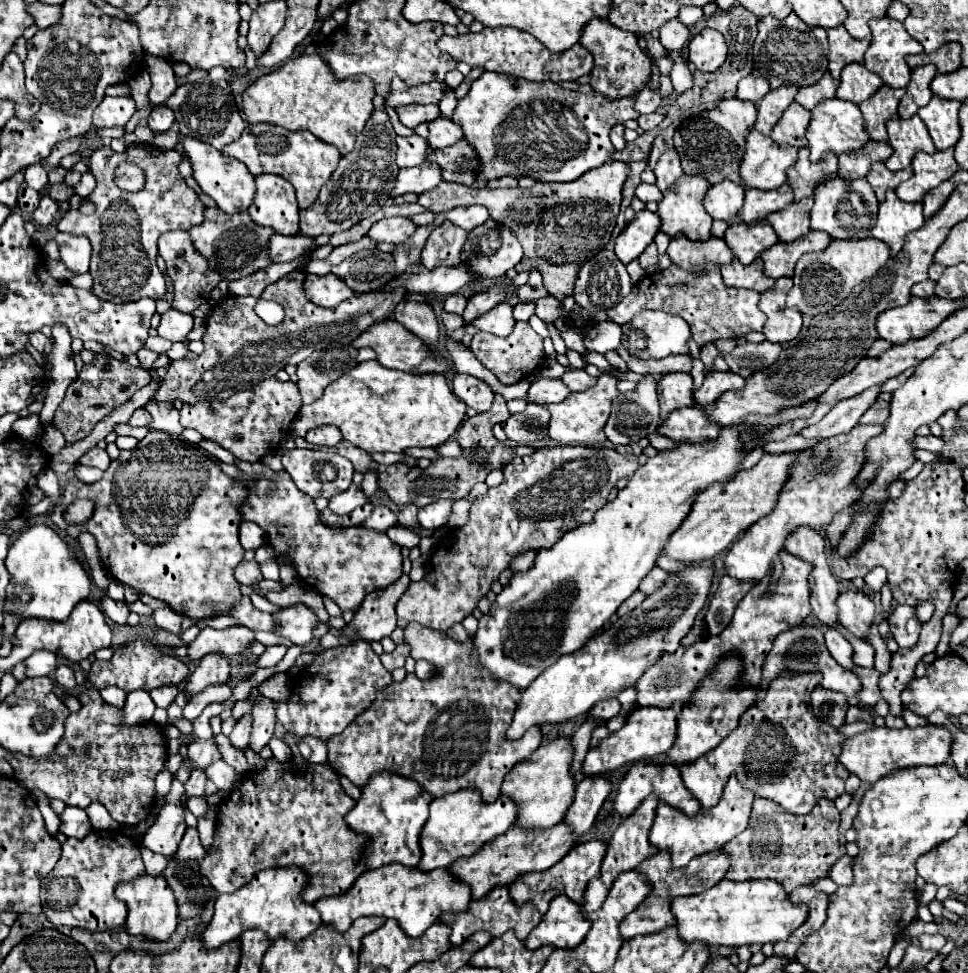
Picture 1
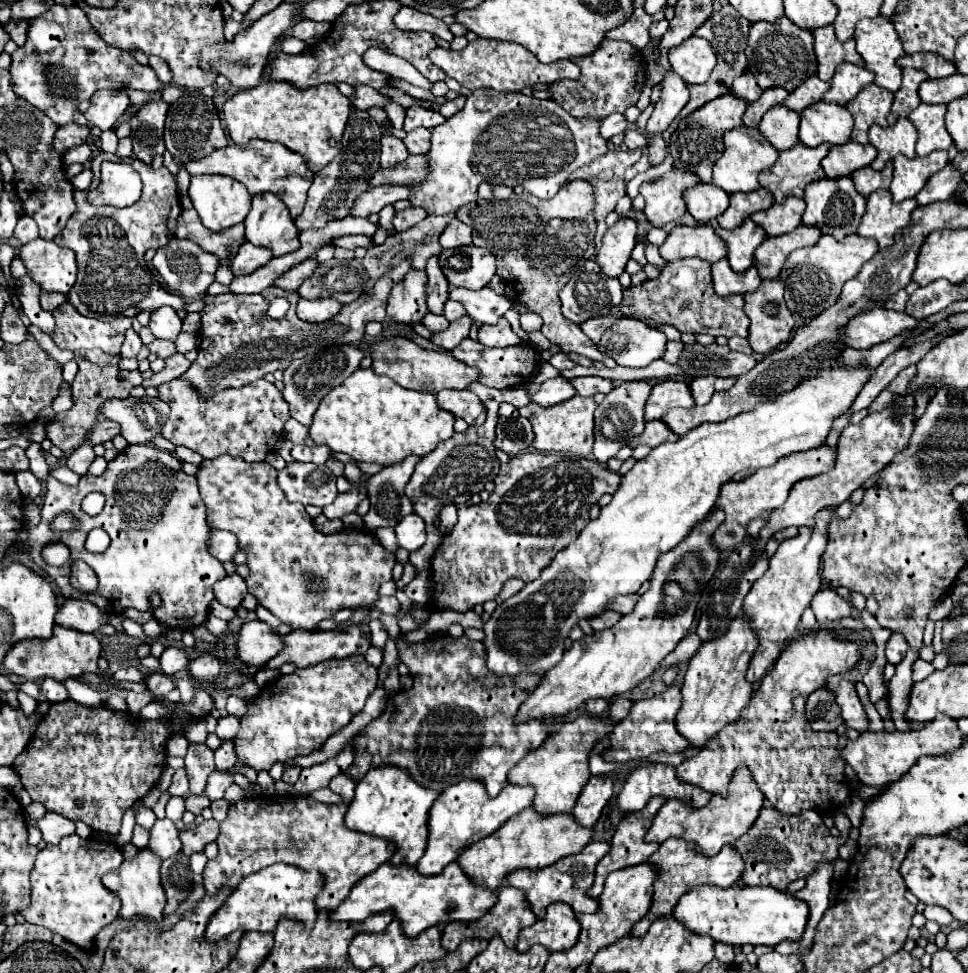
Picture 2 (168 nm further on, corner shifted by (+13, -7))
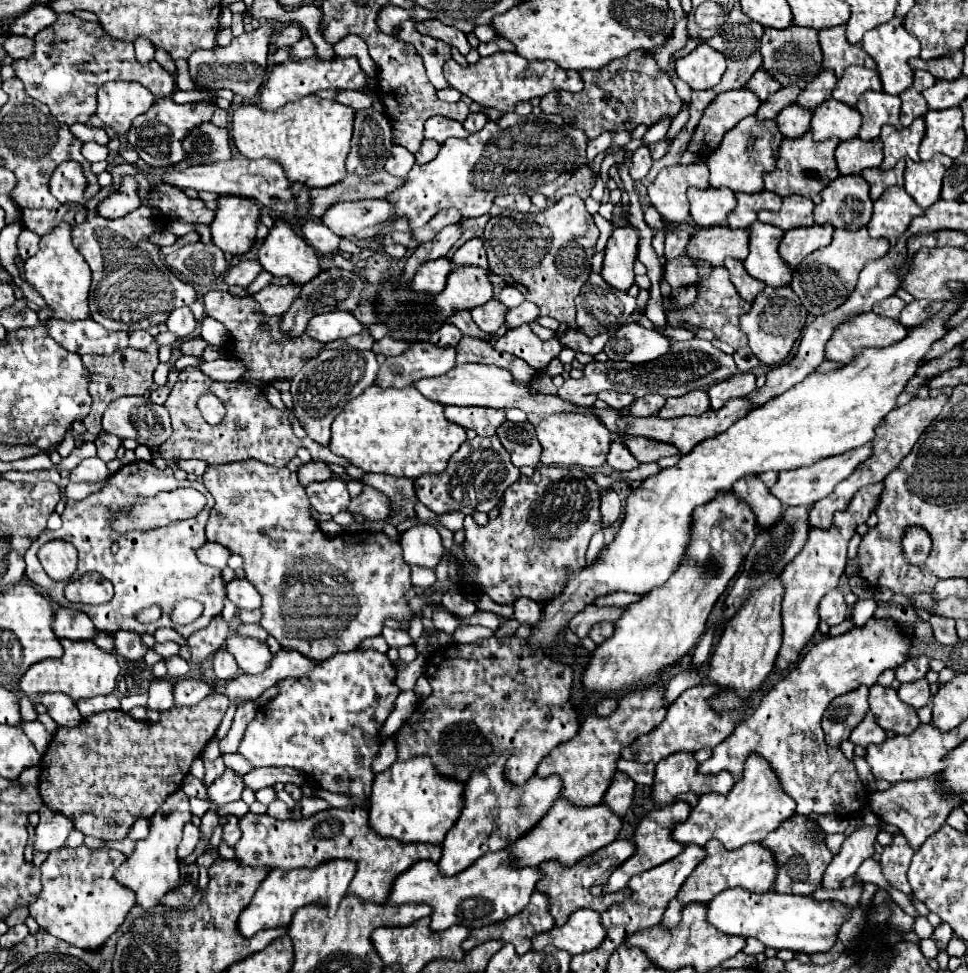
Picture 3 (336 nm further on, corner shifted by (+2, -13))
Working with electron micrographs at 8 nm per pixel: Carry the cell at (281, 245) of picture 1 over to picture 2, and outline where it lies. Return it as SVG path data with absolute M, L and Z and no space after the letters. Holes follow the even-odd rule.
M246 241L234 257L232 273L234 275L248 275L248 273L264 267L270 259L272 259L272 251L268 251L268 247L256 247Z

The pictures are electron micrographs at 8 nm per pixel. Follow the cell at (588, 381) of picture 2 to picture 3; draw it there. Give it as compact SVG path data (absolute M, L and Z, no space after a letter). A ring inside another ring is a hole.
M603 391L597 397L605 401L611 409L625 409L635 401L635 397L631 397L629 393L617 393L617 391Z

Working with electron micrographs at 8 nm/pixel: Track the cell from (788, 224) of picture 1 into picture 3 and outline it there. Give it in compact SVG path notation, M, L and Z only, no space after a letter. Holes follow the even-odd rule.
M789 195L783 199L783 207L779 211L759 211L759 221L775 225L783 231L789 231L797 225L811 227L813 225L813 201L801 195Z

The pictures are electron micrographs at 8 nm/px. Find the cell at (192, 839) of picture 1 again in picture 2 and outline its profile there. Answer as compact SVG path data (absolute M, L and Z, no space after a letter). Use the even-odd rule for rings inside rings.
M208 819L200 825L196 825L194 829L184 829L180 831L180 841L182 841L182 853L186 857L190 857L196 851L202 851L206 843L214 841L218 837L218 821Z

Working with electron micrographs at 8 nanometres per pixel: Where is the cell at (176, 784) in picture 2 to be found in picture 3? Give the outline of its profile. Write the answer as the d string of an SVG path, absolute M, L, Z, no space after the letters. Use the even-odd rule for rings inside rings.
M179 789L167 797L167 801L157 809L157 813L149 819L151 833L135 843L133 853L125 859L125 863L115 871L115 879L129 887L137 895L137 903L143 909L155 907L161 897L179 887L179 861L177 861L177 845L181 843L181 829L191 819L189 811L189 797Z

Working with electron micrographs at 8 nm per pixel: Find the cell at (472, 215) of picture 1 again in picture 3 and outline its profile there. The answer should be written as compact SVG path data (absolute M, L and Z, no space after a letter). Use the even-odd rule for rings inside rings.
M471 239L465 245L461 245L455 255L453 255L453 263L455 265L475 265L475 267L483 267L489 269L487 265L487 255L483 249L483 243L479 239Z

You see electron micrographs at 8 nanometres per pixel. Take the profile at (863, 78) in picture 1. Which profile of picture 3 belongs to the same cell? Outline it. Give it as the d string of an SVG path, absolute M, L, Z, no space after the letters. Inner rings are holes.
M847 67L843 77L837 81L833 89L833 97L841 103L855 105L863 91L881 91L881 79L875 69L867 67Z

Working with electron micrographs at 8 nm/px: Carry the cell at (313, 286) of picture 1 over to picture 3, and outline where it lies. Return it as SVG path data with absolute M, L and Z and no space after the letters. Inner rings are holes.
M333 311L315 315L307 325L307 335L321 343L331 343L337 339L347 339L363 331L363 325L347 311Z

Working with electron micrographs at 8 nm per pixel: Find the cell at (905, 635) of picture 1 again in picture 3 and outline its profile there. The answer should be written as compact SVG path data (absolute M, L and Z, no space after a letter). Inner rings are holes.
M911 657L907 663L903 663L895 671L895 679L899 683L915 683L923 679L929 671L929 659L927 657Z

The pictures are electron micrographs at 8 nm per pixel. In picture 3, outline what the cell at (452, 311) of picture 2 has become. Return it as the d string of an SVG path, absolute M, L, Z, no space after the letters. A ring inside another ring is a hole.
M491 299L487 305L475 307L471 311L471 317L479 329L487 333L495 333L503 325L505 313L507 313L507 305L503 305L499 299Z

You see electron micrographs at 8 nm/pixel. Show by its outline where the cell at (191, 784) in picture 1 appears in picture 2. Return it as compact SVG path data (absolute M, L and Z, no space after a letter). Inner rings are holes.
M190 743L188 753L184 757L188 761L188 779L190 779L190 795L204 793L208 775L216 769L214 767L214 753L204 743Z

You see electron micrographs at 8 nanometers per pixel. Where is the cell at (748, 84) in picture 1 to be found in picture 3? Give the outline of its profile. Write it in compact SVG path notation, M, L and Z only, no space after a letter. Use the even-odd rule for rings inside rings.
M757 69L757 71L753 73L753 77L749 79L747 87L749 87L761 101L765 101L765 99L767 99L771 93L775 93L781 85L779 85L765 69Z

